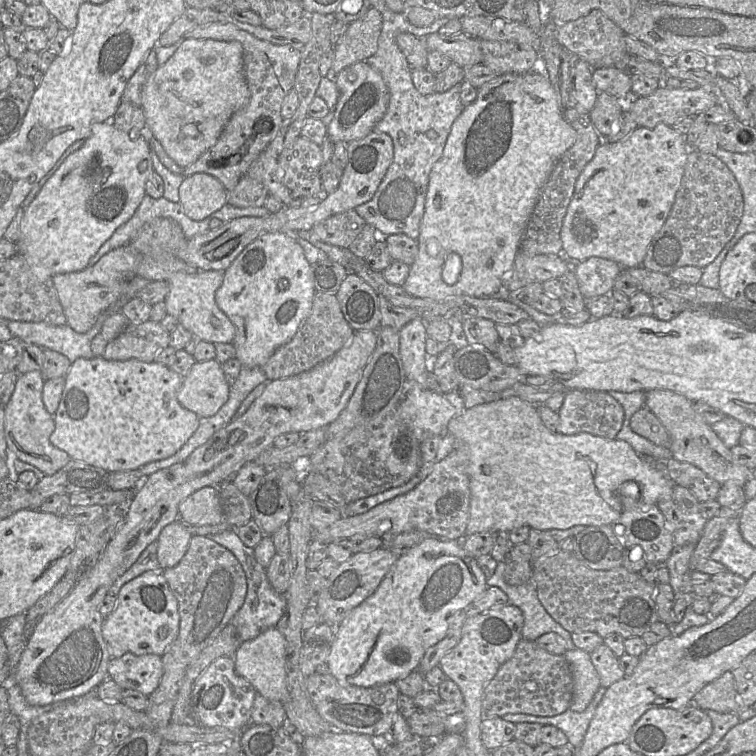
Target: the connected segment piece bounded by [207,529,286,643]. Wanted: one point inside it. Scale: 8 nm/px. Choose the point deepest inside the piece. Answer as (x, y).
(263, 607)

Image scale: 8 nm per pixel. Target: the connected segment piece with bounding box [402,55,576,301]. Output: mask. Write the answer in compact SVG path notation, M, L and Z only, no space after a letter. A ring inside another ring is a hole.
M539 55L538 69L526 73L506 73L484 84L478 89L478 94L470 105L466 106L460 116L453 123L448 135L443 155L433 166L427 187L425 210L420 223L420 233L417 238L418 254L407 279L402 285L403 289L411 296L418 298L430 298L435 301L444 301L447 298L458 295L473 297L491 297L503 286L503 281L511 271L515 258L520 251L521 240L524 236L527 224L538 201L539 194L548 180L555 164L571 148L576 140L575 129L566 121L563 109L558 101L558 96L548 76L546 66ZM455 252L461 256L462 270L458 281L448 285L442 279L442 269L448 254Z

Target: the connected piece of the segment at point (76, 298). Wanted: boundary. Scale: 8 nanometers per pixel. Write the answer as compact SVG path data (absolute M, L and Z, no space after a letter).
M127 244L109 251L94 265L81 271L54 275L52 282L67 324L78 333L90 330L97 319L116 304L125 283L136 275L137 266L138 255Z

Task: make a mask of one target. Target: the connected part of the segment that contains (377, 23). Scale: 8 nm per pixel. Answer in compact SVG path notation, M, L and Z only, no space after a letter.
M369 7L362 18L350 23L346 33L334 46L335 56L327 77L335 81L344 68L373 56L378 49L381 28L382 16L373 7Z

